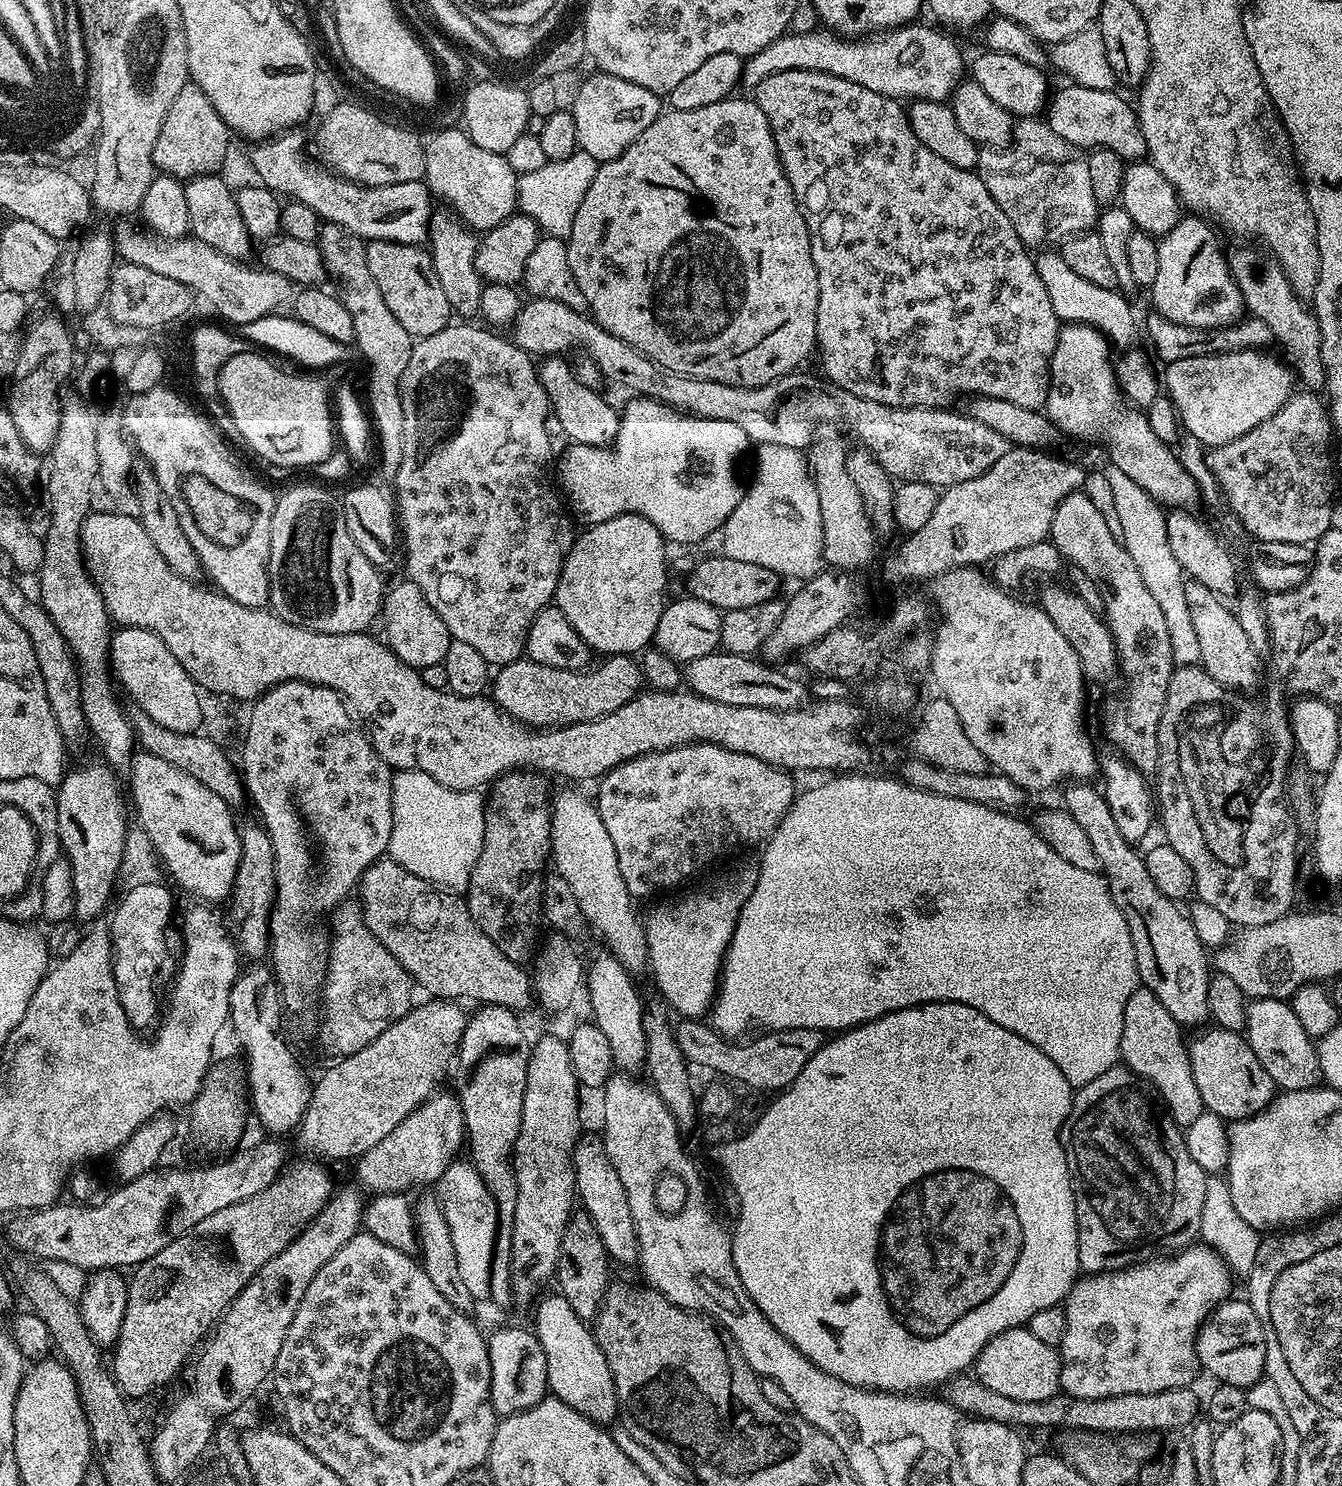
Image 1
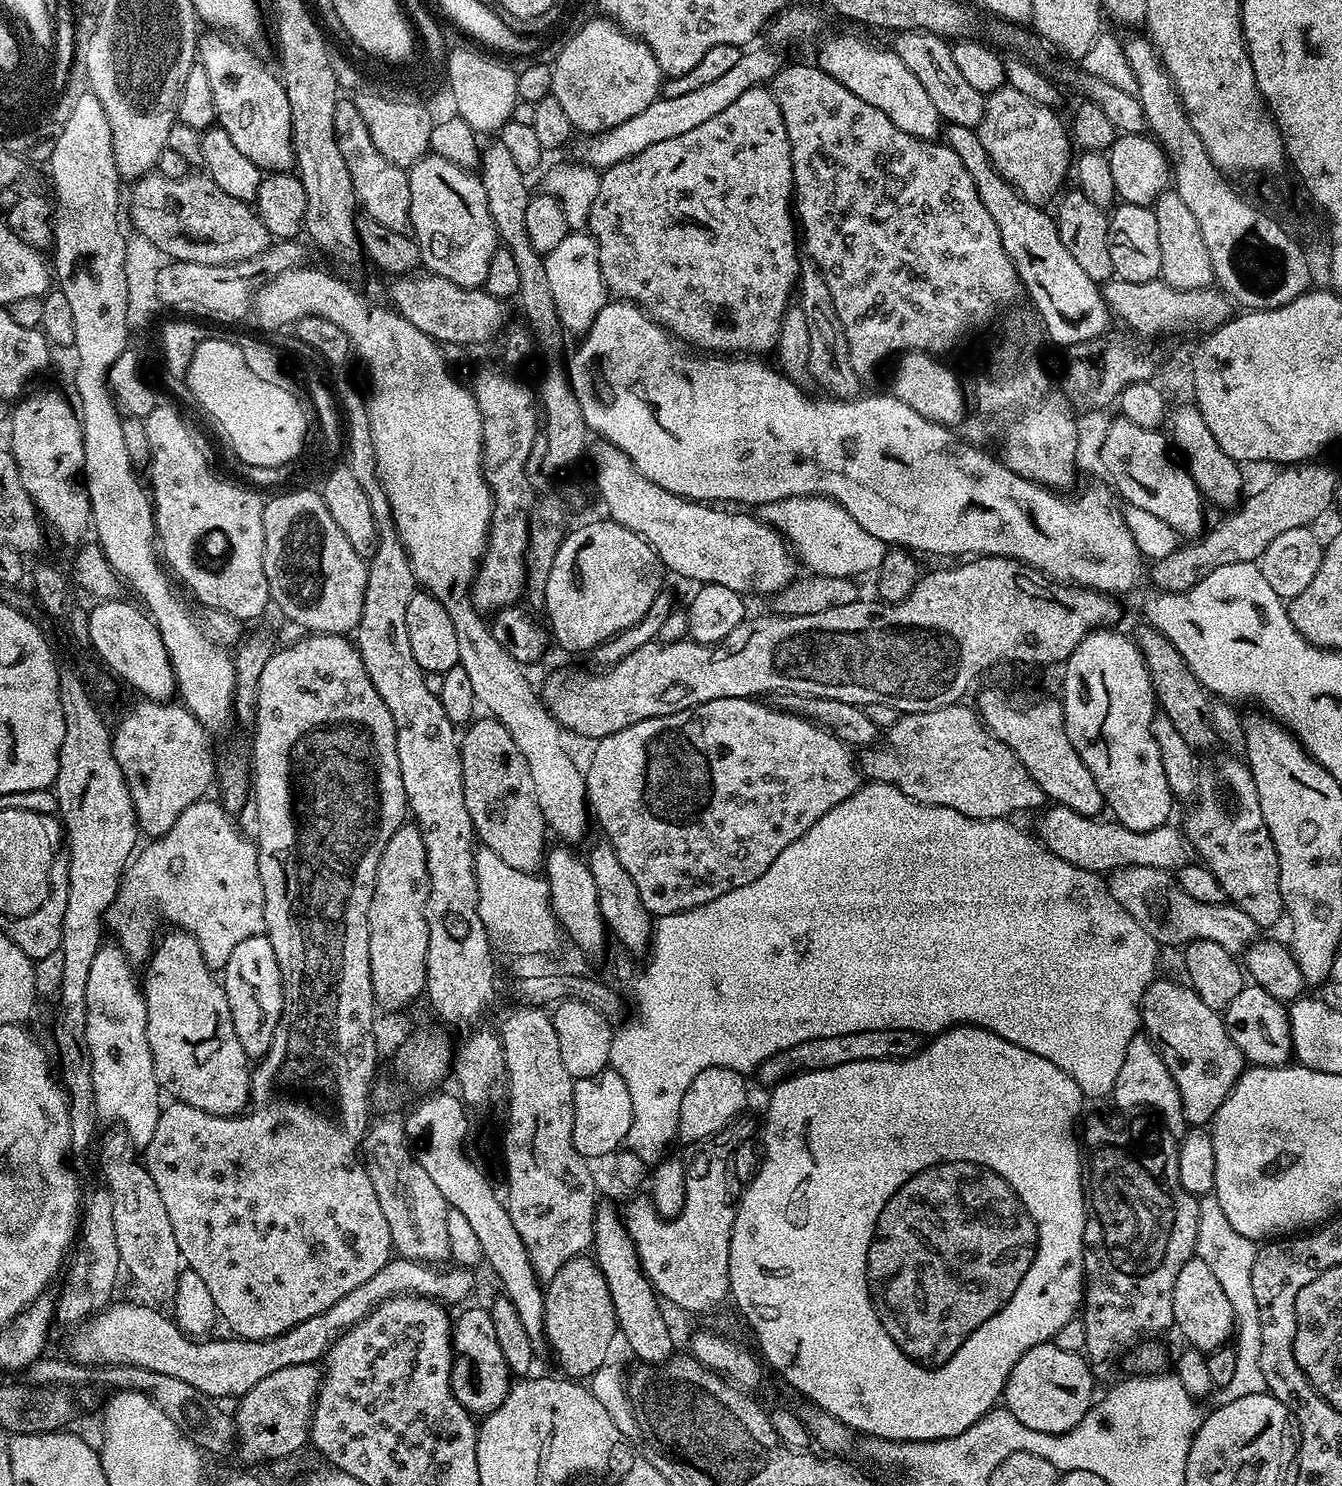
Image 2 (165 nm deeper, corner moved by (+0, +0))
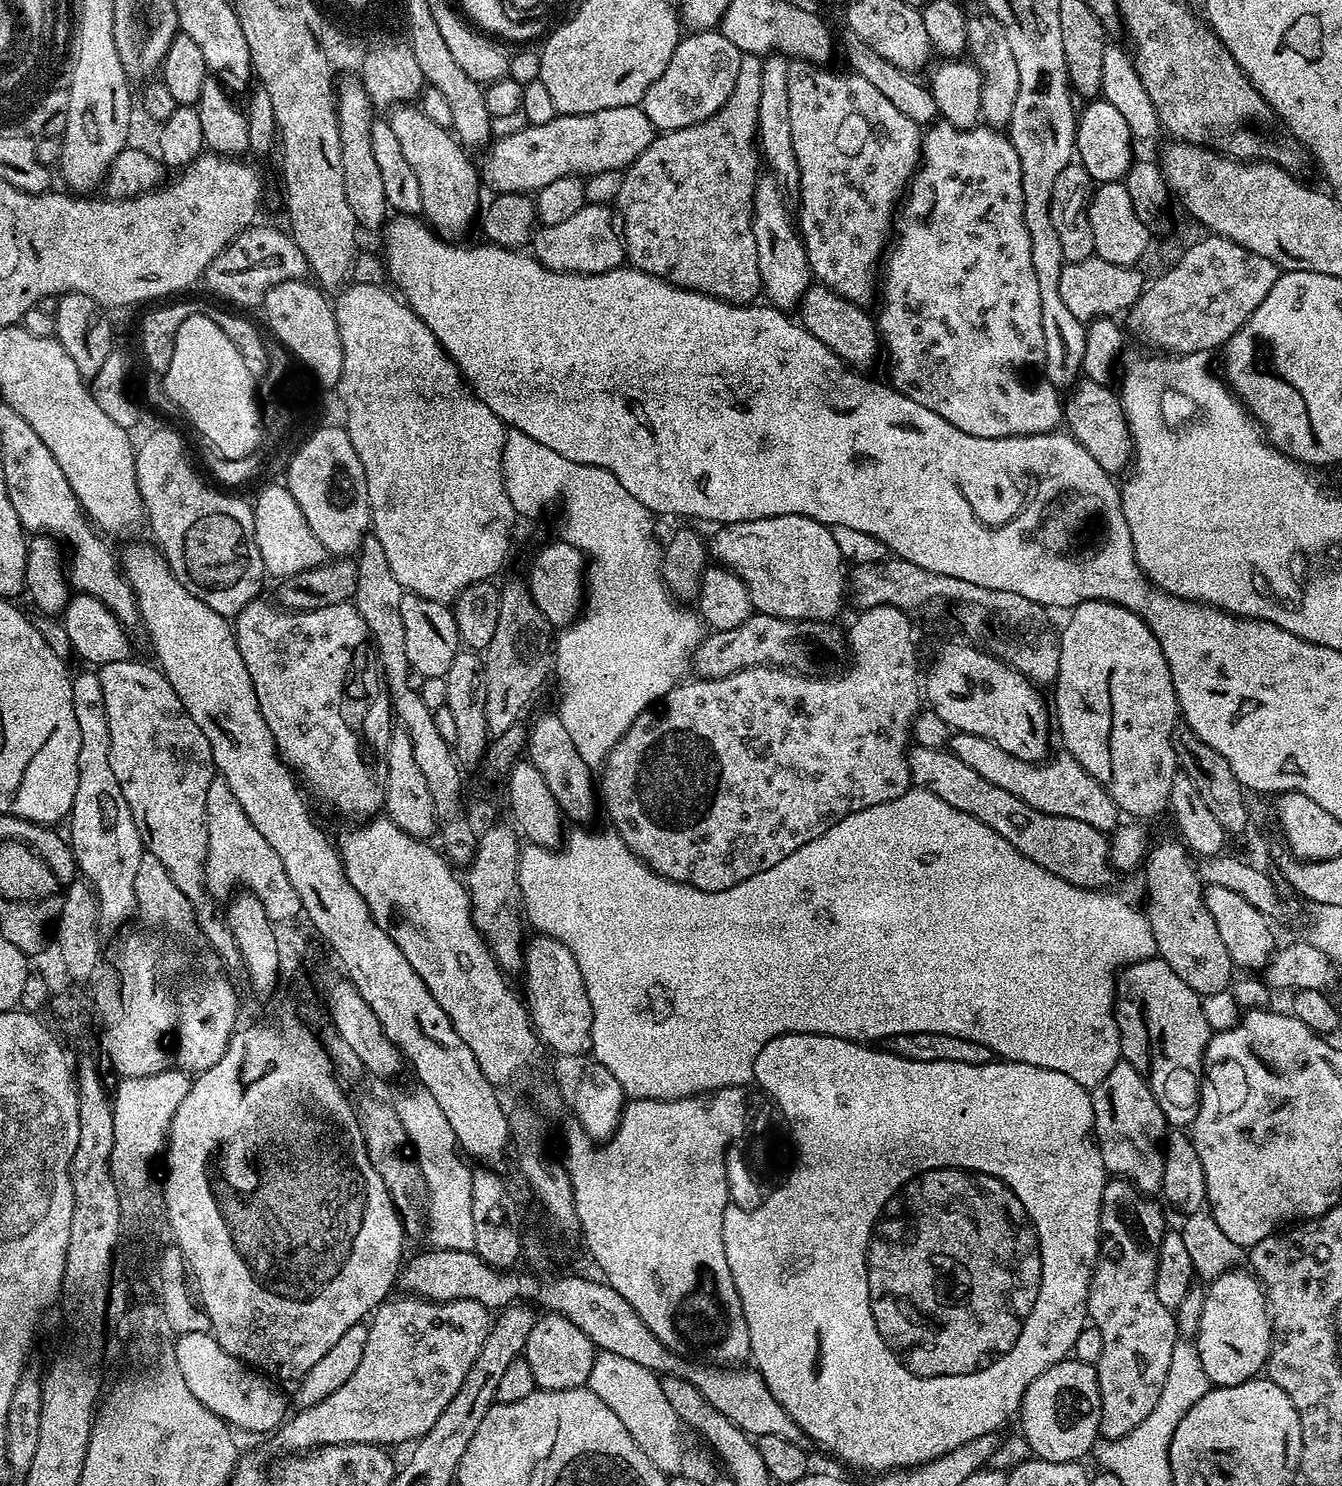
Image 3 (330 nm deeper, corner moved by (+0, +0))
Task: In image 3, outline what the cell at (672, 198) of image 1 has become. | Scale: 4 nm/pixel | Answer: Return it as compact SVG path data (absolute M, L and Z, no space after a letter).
M748 60L744 68L738 66L738 78L734 78L734 90L730 98L710 118L698 122L694 126L679 128L673 132L660 132L638 154L633 164L623 169L621 189L615 198L614 204L618 209L618 224L622 229L624 254L627 263L633 268L642 270L651 276L662 276L670 284L677 284L680 288L688 288L691 292L704 292L707 296L717 296L719 300L729 300L732 304L751 304L761 295L760 271L758 270L758 246L752 229L752 203L756 181L762 175L762 156L758 151L757 128L759 126L758 112L761 97L762 65L756 68L756 60Z

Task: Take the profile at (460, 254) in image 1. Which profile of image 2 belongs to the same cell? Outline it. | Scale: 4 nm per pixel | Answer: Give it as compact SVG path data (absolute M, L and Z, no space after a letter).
M435 154L423 156L407 169L407 174L412 236L420 248L421 265L431 275L454 282L454 286L483 288L486 274L490 274L490 258L494 258L498 247L498 237L480 176Z

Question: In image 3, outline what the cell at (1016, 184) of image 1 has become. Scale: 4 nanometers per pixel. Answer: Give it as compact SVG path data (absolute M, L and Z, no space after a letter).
M987 14L967 17L968 46L972 52L971 59L980 69L983 78L980 91L980 115L985 125L997 130L1003 129L1010 122L1014 110L1014 98L1018 98L1018 65L1014 62L1014 54L1010 51L1010 42L1006 38L1006 30L1002 30L1002 22Z

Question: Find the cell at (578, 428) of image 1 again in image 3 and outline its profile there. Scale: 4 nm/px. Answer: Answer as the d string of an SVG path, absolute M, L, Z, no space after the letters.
M786 514L785 516L771 516L770 518L734 522L733 524L717 527L715 531L716 537L710 540L711 559L715 561L717 565L729 568L731 572L738 574L738 578L742 578L742 582L748 587L753 609L755 609L759 615L786 618L787 620L827 620L832 622L837 619L835 616L839 614L840 607L843 606L844 600L846 604L849 569L846 567L846 561L842 554L842 550L838 550L838 542L834 542L834 534L829 525L820 524L816 520L811 520L805 516L799 516L798 514Z

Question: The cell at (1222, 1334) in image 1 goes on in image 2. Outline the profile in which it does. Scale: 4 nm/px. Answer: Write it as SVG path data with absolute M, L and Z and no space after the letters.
M1193 1258L1178 1270L1178 1282L1174 1282L1172 1295L1174 1306L1174 1324L1182 1335L1188 1339L1187 1343L1200 1352L1211 1354L1217 1348L1225 1347L1233 1339L1236 1328L1234 1310L1230 1301L1222 1290L1221 1283L1211 1274L1204 1261Z

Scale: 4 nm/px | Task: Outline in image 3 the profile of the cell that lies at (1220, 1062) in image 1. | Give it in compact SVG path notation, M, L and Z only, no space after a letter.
M1153 958L1150 960L1139 960L1133 964L1128 965L1117 975L1116 978L1116 1025L1118 1026L1118 1034L1120 1035L1120 1054L1123 1063L1133 1064L1139 1072L1143 1072L1150 1090L1154 1094L1154 1098L1158 1102L1158 1106L1162 1110L1165 1121L1173 1129L1184 1130L1187 1129L1194 1122L1194 1118L1200 1109L1200 1085L1202 1083L1202 1073L1204 1071L1204 1051L1208 1045L1208 1041L1212 1039L1214 1033L1212 1027L1206 1022L1206 1014L1202 1014L1202 997L1196 993L1186 984L1182 982L1181 978L1170 968L1170 966L1162 959Z

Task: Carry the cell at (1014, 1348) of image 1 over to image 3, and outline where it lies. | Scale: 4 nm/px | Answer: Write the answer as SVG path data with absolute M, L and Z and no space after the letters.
M1075 1358L1059 1360L1054 1366L1042 1370L1034 1382L1026 1390L1020 1403L1018 1421L1020 1420L1019 1435L1028 1443L1028 1451L1037 1460L1046 1462L1077 1462L1083 1461L1084 1455L1091 1453L1098 1443L1100 1436L1100 1415L1102 1402L1100 1401L1100 1387L1098 1374L1094 1364L1087 1364Z

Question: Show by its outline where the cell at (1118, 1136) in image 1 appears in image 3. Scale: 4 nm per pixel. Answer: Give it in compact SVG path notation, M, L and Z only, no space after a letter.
M1119 1178L1109 1179L1102 1190L1100 1255L1092 1268L1088 1320L1102 1334L1102 1358L1095 1366L1102 1402L1100 1436L1106 1440L1130 1434L1158 1406L1178 1339L1175 1315L1154 1294L1156 1259L1166 1225L1152 1200Z

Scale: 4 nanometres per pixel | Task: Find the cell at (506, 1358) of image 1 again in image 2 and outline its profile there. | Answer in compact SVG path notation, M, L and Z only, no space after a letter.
M465 1307L459 1317L454 1320L452 1329L452 1389L456 1400L473 1414L487 1414L498 1410L508 1396L510 1373L506 1366L506 1358L498 1346L498 1338L494 1334L492 1313L485 1308Z

